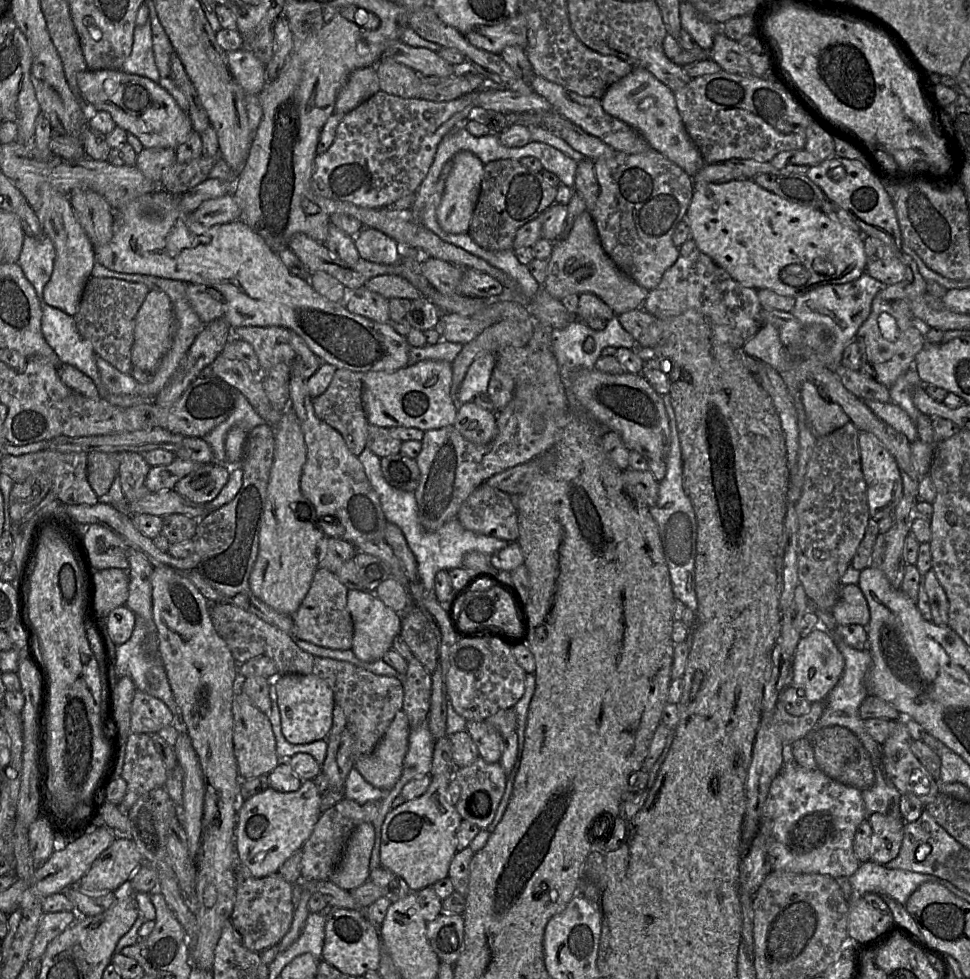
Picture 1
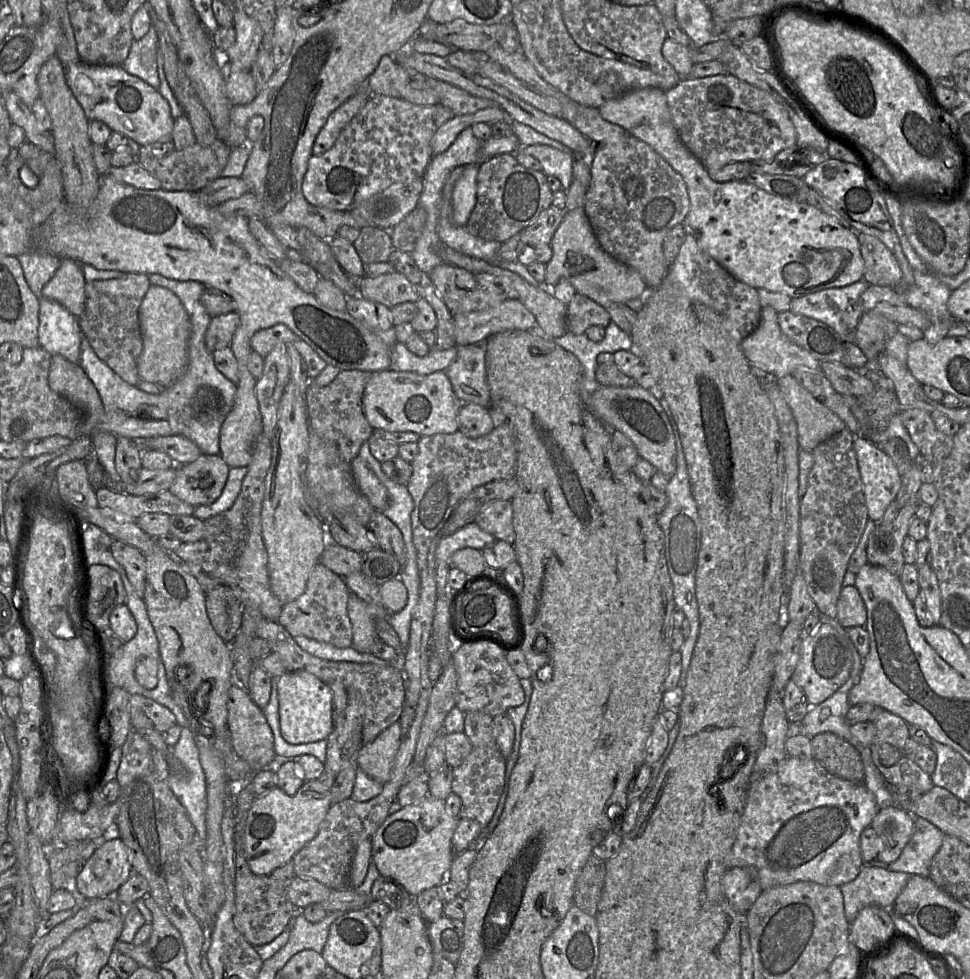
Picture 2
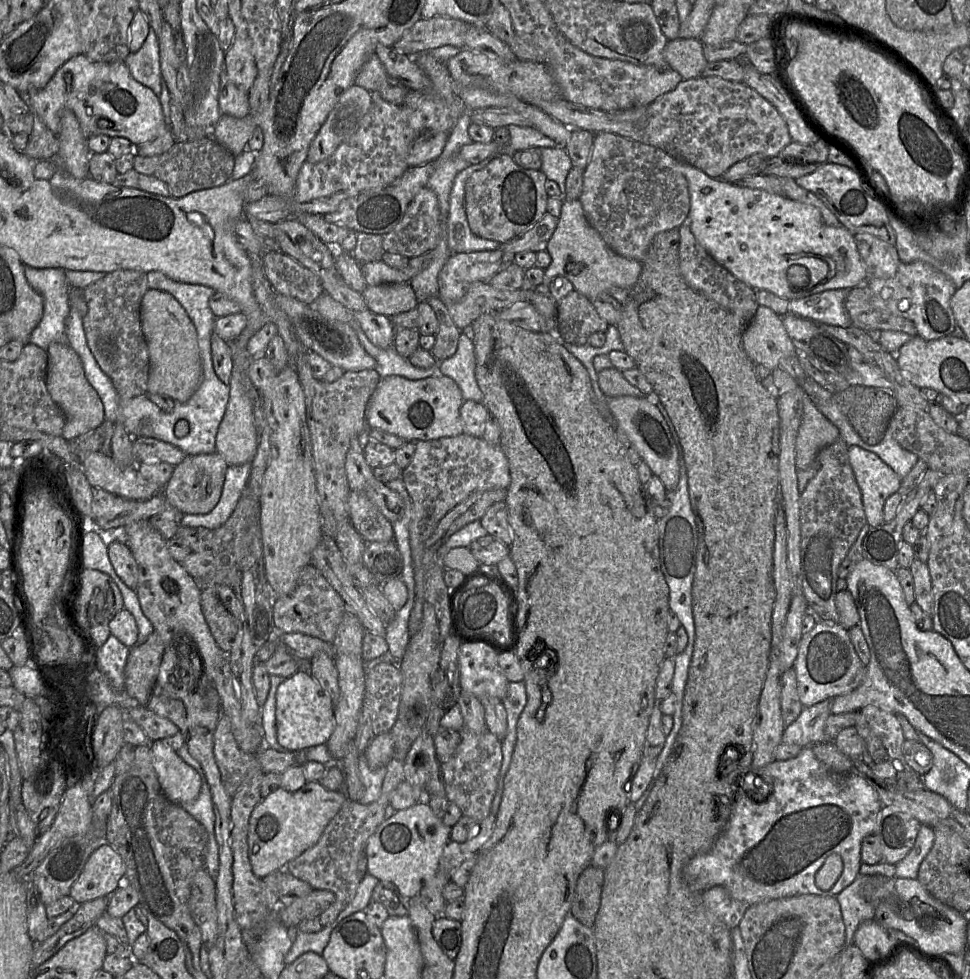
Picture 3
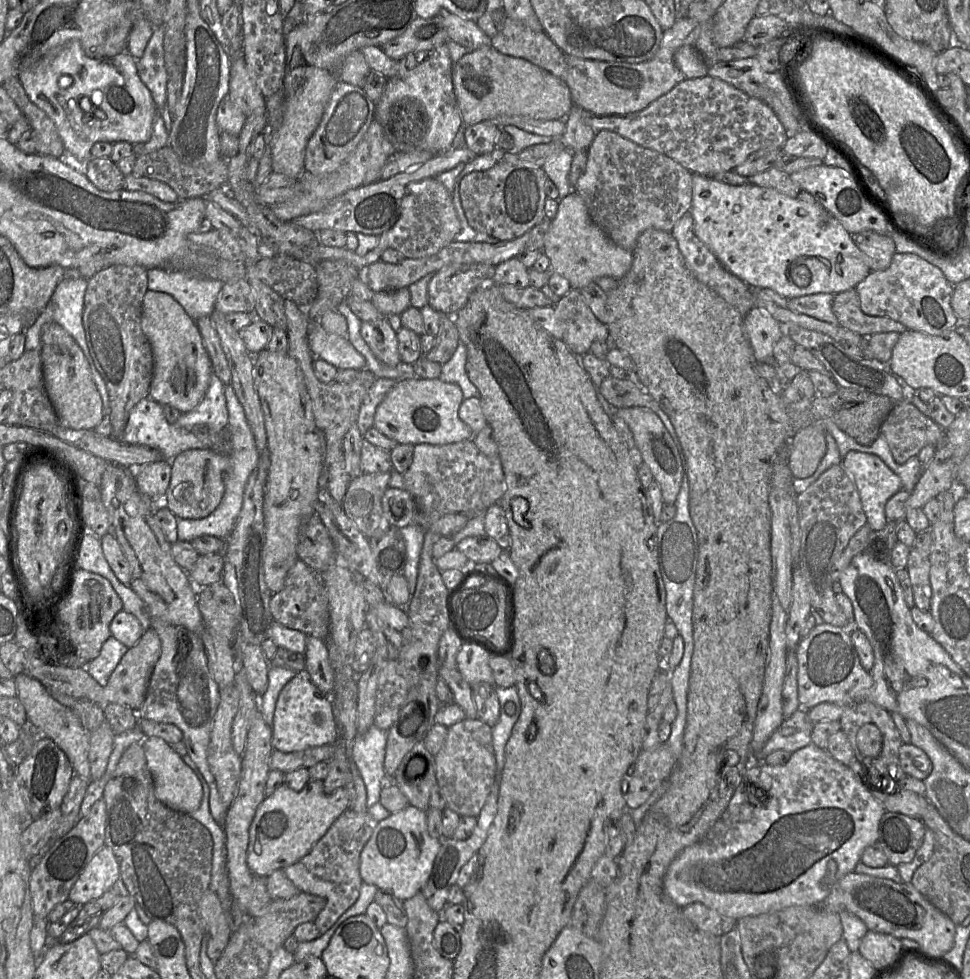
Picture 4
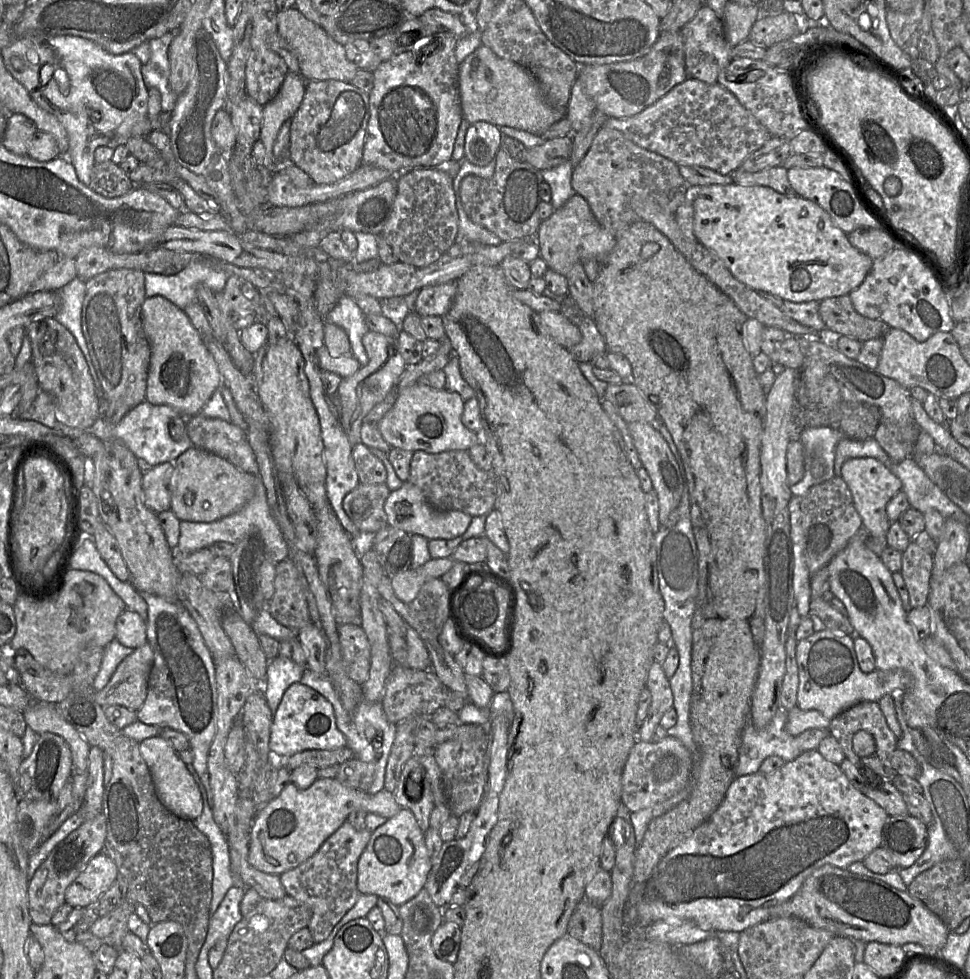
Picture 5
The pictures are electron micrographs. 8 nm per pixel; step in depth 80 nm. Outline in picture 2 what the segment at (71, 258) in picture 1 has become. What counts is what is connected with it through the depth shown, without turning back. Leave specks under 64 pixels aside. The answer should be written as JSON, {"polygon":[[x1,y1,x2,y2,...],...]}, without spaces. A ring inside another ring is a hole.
{"polygon":[[64,258,60,260,53,277,44,285,42,295,58,302,78,318,85,310,85,283,82,264]]}

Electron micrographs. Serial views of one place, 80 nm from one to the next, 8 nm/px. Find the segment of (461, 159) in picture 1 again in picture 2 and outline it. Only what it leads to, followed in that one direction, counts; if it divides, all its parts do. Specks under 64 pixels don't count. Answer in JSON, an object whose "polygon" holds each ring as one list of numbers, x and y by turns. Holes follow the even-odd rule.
{"polygon":[[479,165,467,166,455,182,452,191,453,221,466,226,477,201,477,176]]}

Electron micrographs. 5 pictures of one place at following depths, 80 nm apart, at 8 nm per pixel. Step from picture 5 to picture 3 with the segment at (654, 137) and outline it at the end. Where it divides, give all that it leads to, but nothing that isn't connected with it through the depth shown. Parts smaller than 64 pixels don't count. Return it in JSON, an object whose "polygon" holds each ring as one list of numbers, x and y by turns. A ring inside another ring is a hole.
{"polygon":[[716,76,683,79,674,90,656,98,647,106,647,124,642,129,629,122,615,121,609,113,576,105,564,98,545,102,539,105,539,109,572,129,588,130,594,134,613,133,661,149,712,178,721,178,732,165,754,154,762,154,766,158,776,157,792,141,784,119,773,105,743,82,733,82]]}

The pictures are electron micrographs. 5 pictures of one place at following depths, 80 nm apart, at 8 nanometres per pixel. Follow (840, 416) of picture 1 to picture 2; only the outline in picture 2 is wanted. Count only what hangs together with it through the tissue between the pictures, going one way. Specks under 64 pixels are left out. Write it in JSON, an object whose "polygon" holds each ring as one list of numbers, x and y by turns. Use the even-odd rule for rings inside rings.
{"polygon":[[792,375,774,378,785,401,789,405,797,424,799,447,806,451,813,451,820,443,846,429,845,423,829,408,814,398,811,393]]}

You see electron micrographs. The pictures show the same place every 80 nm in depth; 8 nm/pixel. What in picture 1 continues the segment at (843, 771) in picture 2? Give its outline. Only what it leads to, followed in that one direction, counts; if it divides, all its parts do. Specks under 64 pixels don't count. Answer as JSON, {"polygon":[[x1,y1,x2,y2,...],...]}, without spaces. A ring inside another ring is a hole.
{"polygon":[[838,725,816,728,808,737,812,743,817,768,824,774,861,791,873,785,875,774,870,755,849,729]]}

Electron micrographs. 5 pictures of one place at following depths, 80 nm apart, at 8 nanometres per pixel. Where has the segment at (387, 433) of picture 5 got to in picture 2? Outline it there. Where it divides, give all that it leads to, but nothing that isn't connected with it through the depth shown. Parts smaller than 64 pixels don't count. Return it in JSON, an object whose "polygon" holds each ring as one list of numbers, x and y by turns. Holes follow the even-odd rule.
{"polygon":[[391,369,373,372,362,398,365,418,373,430,414,432,420,437,457,431,461,404,444,371,427,375]]}

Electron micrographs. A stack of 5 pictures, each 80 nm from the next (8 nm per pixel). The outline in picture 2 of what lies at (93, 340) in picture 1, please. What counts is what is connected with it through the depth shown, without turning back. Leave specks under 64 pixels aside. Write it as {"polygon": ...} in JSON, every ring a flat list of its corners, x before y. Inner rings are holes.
{"polygon":[[124,273,124,275,118,279,86,282,85,310,77,320,82,334,97,357,125,382,137,386,141,380,137,360,143,348,138,312,150,282,146,274]]}

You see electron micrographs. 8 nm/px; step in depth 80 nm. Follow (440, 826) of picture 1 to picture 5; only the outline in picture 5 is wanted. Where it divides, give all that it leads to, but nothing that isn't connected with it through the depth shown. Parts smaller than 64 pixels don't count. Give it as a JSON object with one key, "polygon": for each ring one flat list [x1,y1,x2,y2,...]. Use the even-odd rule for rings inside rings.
{"polygon":[[401,809,372,832,357,865,357,888,360,894,386,898,400,907,414,898,425,886,432,861,425,845,425,833,408,809]]}

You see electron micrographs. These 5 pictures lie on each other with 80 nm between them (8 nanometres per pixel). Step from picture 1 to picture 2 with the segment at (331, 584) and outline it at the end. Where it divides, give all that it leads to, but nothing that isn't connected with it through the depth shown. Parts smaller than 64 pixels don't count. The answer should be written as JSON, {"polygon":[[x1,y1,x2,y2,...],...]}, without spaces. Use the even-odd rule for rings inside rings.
{"polygon":[[318,563,309,574,304,593,295,600,282,604,277,623,293,638,303,636,338,648,351,647,352,624,347,611,350,594,344,578]]}

